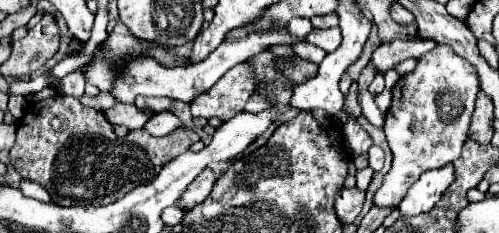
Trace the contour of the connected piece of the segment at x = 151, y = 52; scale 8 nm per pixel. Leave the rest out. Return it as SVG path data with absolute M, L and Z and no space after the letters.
M117 20L115 22L115 28L107 34L107 40L101 44L101 48L97 46L95 52L93 52L93 58L89 64L85 64L81 68L83 76L85 76L85 82L97 86L101 92L113 92L113 84L117 82L117 76L123 76L123 68L125 68L125 62L133 60L133 58L155 58L159 64L163 64L165 68L173 68L173 66L187 66L191 64L189 56L175 56L171 52L171 48L167 48L165 44L157 44L157 42L149 42L149 40L141 40L137 36L133 36L129 32L129 28Z

